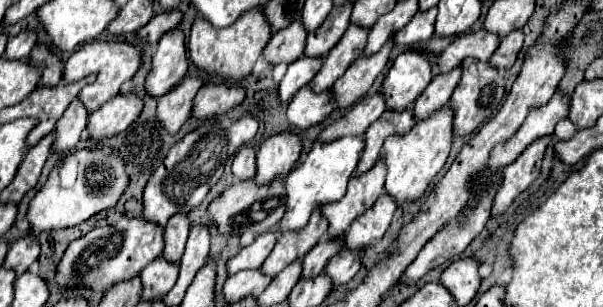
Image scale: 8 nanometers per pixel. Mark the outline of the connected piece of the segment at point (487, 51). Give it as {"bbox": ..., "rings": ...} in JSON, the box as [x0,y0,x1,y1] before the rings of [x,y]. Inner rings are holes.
{"bbox":[436,29,498,73],"rings":[[[484,29],[476,31],[476,33],[466,33],[466,35],[458,35],[440,55],[436,61],[436,69],[440,73],[448,73],[454,67],[458,67],[462,63],[462,59],[466,57],[474,57],[480,61],[488,61],[492,57],[492,53],[498,47],[498,35],[488,33]]]}

